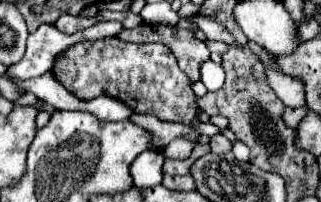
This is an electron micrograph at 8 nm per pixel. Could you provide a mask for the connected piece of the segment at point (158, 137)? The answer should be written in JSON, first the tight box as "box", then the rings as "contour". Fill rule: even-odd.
{"box":[131,115,199,151],"contour":[[[131,115],[131,123],[143,127],[147,133],[151,133],[151,143],[155,151],[163,151],[173,139],[185,137],[189,141],[197,141],[199,133],[191,127],[183,127],[179,123],[161,123],[153,115]]]}

